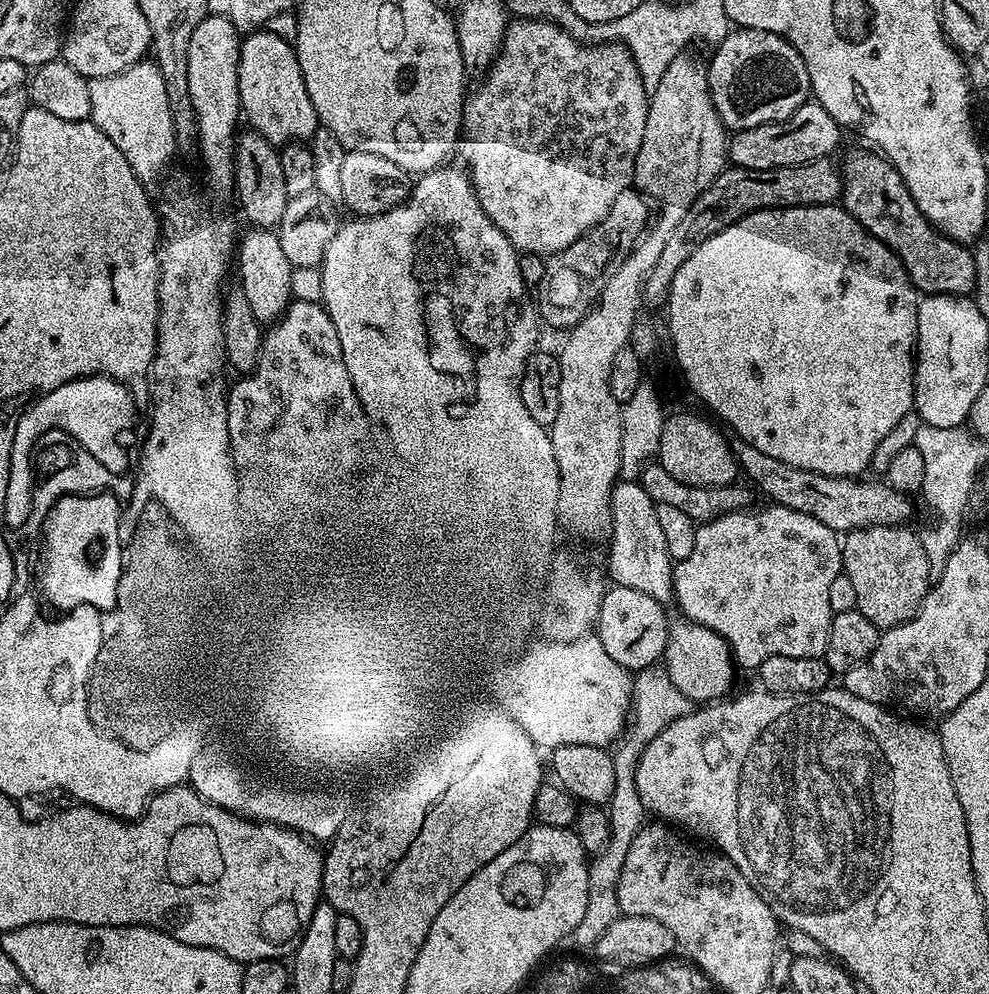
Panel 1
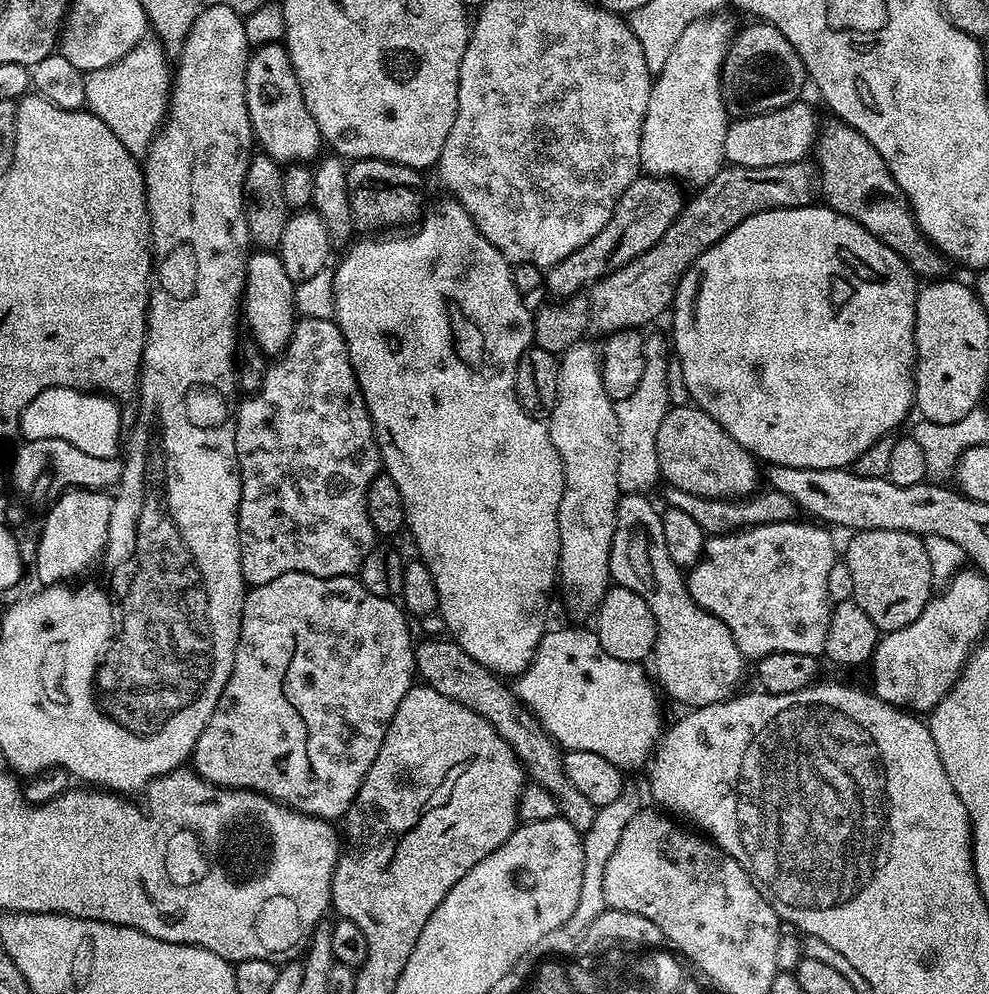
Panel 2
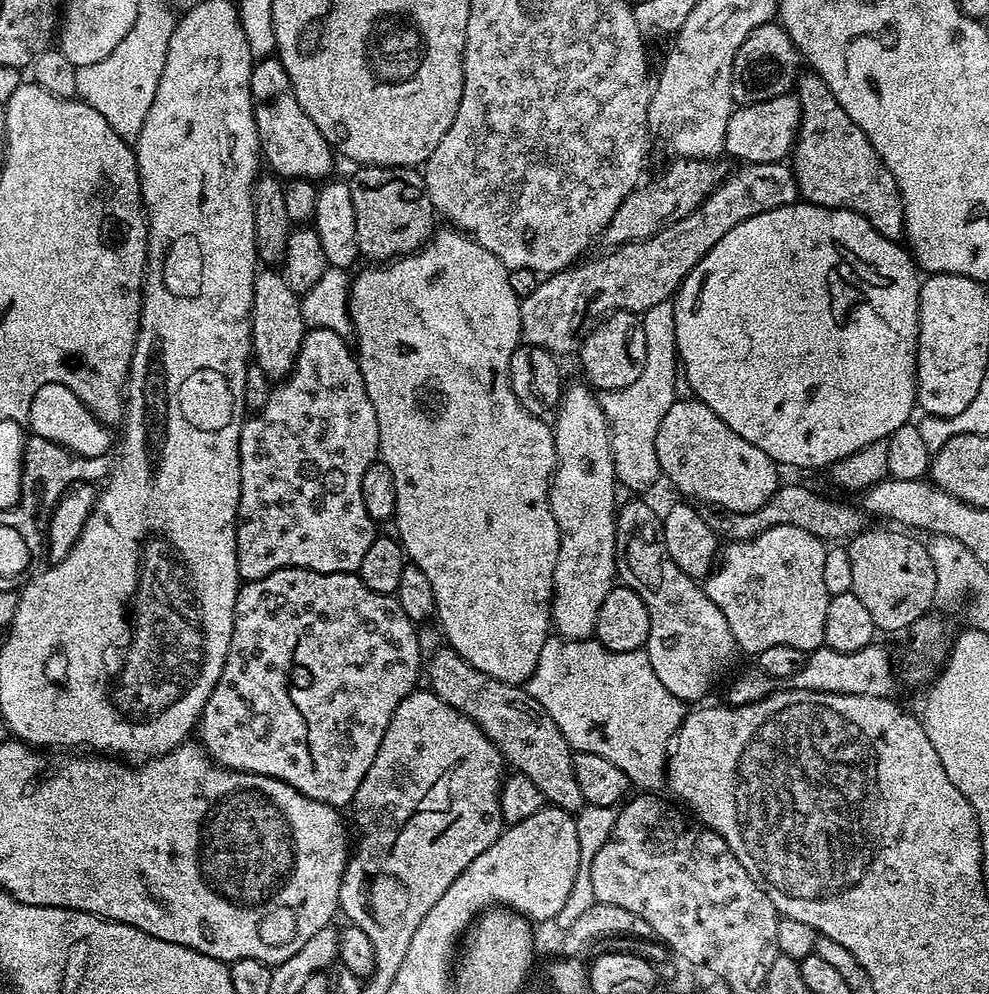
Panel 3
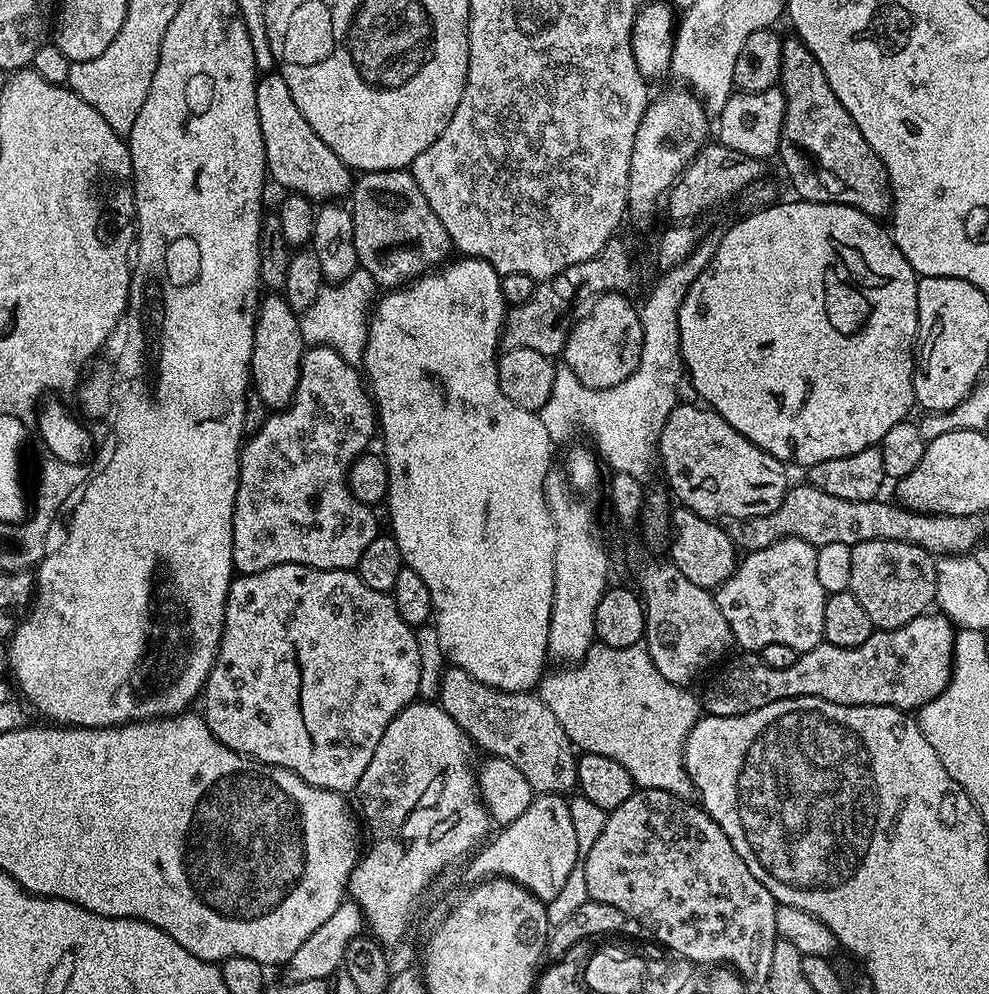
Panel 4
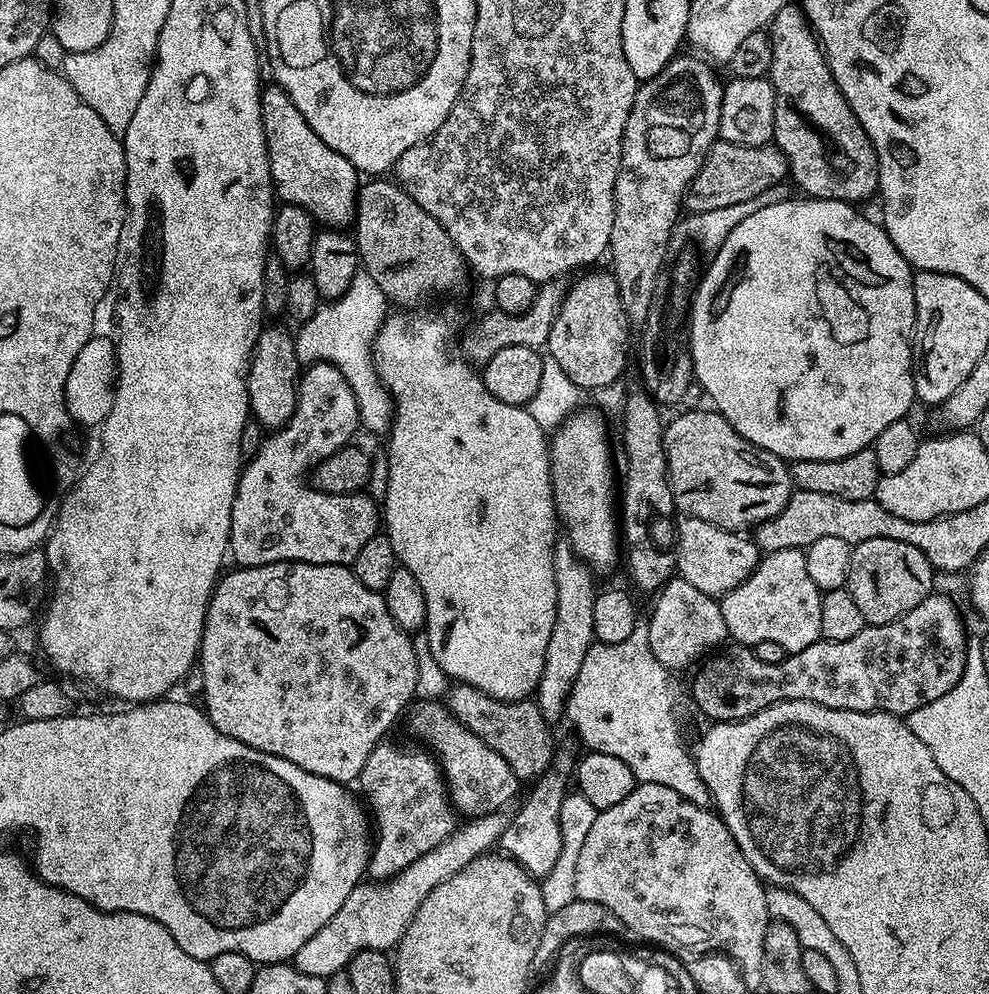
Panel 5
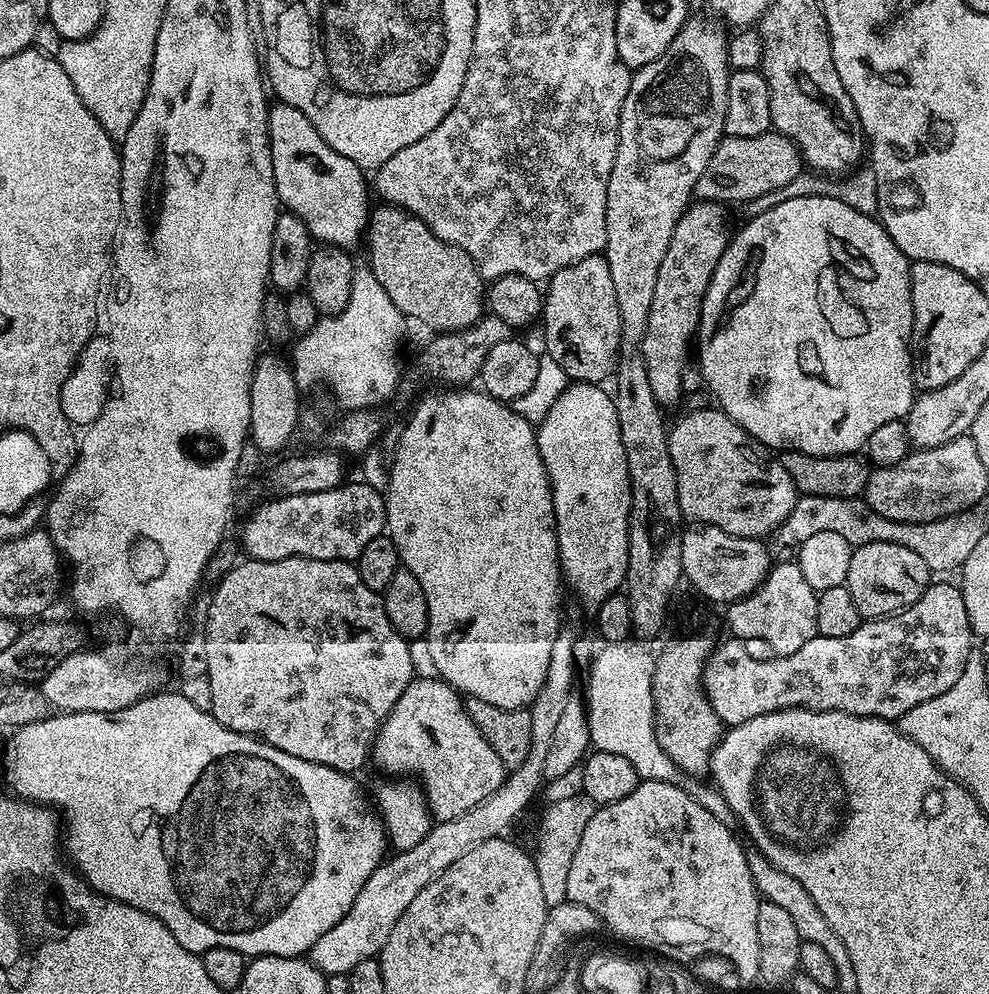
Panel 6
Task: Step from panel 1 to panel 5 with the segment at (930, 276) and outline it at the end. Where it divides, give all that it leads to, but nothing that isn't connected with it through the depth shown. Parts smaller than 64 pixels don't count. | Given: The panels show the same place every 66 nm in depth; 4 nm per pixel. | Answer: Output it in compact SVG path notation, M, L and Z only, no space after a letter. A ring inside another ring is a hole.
M790 2L786 6L782 6L782 10L778 10L778 14L772 20L770 27L767 29L768 40L772 43L772 57L770 58L770 70L767 79L771 80L774 90L776 91L776 105L774 106L774 134L772 135L775 147L780 149L780 153L786 158L788 163L788 174L791 183L797 188L800 187L805 197L815 198L818 200L846 200L849 202L860 202L856 200L868 200L877 195L880 186L880 164L876 160L876 151L872 145L872 140L866 134L866 130L858 122L858 118L854 114L854 110L850 106L850 102L846 102L846 98L842 94L842 90L838 90L838 82L834 82L834 74L830 70L827 58L824 57L824 49L820 47L820 39L816 37L812 30L812 25L808 19L804 17L804 9L799 3Z

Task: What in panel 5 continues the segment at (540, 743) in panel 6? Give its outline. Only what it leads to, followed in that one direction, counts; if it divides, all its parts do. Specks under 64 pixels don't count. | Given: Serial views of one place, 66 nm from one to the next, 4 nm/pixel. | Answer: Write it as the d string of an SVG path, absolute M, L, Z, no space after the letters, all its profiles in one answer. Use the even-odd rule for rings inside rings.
M564 542L557 543L556 546L554 578L556 579L554 630L550 630L550 646L546 646L544 677L534 693L536 705L550 722L556 722L559 716L561 719L565 715L568 696L578 678L578 670L582 670L582 658L586 658L586 650L594 642L594 602L598 591L598 585L592 581L594 579L592 569ZM503 811L491 812L485 816L474 816L467 821L468 825L457 827L446 842L434 846L418 862L410 862L410 866L401 868L394 876L383 882L361 882L354 890L350 890L350 898L342 902L338 914L313 934L306 941L302 950L294 957L295 971L307 976L329 977L336 972L345 971L354 954L362 950L378 950L388 952L399 944L406 926L414 918L418 906L436 886L442 886L446 878L458 874L462 866L468 866L474 858L491 853L499 845L502 834L506 830L509 817Z

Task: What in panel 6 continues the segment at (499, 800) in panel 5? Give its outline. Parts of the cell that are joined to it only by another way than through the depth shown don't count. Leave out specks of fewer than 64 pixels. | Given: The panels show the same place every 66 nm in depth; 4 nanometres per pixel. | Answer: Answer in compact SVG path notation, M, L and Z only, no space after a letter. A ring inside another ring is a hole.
M413 678L406 690L402 690L402 698L394 702L394 710L376 731L376 738L370 749L370 760L389 777L415 778L419 781L424 789L424 796L428 799L428 811L437 821L442 821L458 818L466 814L466 810L474 810L478 802L490 798L490 794L494 794L494 790L502 786L506 769L502 758L498 758L498 754L490 750L490 742L486 742L482 734L478 734L478 726L470 722L461 693L451 688L445 680L431 679Z

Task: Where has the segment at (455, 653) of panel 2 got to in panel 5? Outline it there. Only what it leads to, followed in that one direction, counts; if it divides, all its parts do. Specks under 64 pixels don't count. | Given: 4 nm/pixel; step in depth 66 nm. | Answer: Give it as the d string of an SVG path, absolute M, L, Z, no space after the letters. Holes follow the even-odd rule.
M459 682L451 685L446 707L458 723L466 726L470 734L482 738L494 754L502 754L521 782L532 782L552 767L552 732L550 721L542 714L535 699L499 700L469 684Z

